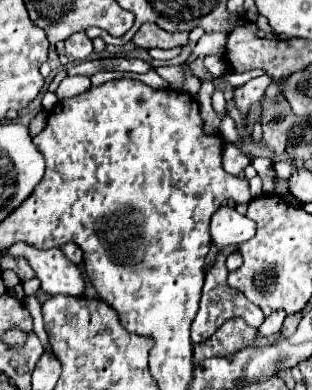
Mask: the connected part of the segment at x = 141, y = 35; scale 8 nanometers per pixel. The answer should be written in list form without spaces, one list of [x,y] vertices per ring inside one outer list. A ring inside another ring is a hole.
[[[143,24],[133,42],[139,46],[139,48],[175,48],[175,46],[185,46],[187,44],[187,34],[185,32],[165,32],[161,30],[157,24]]]

